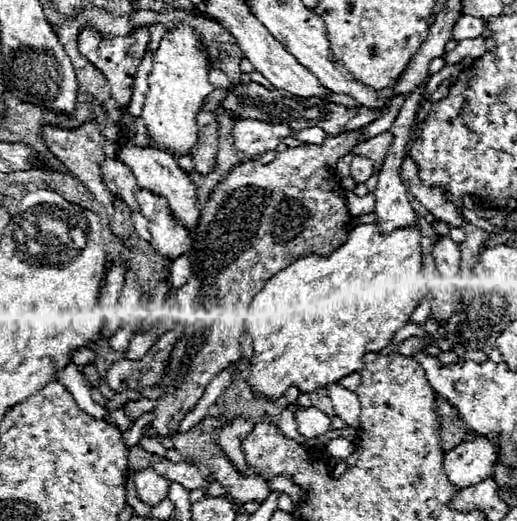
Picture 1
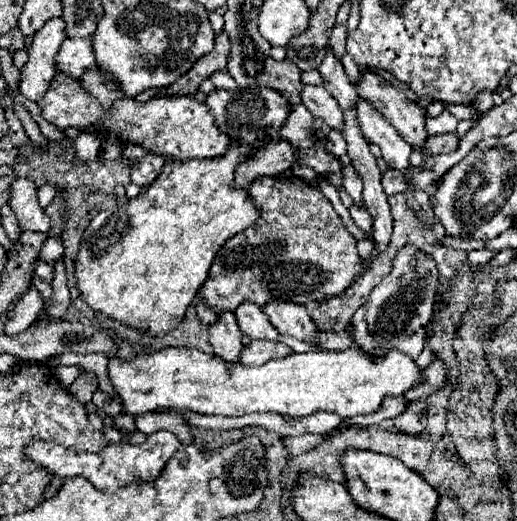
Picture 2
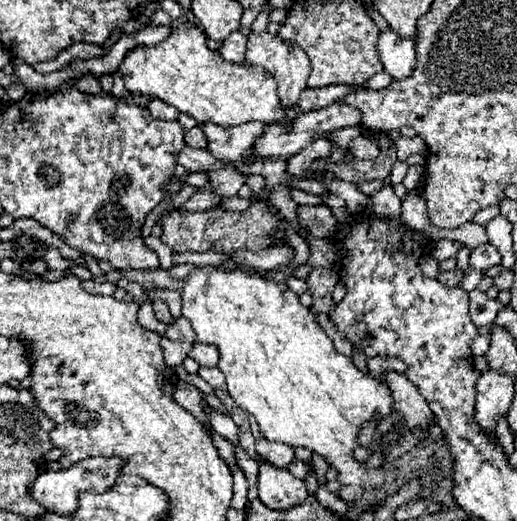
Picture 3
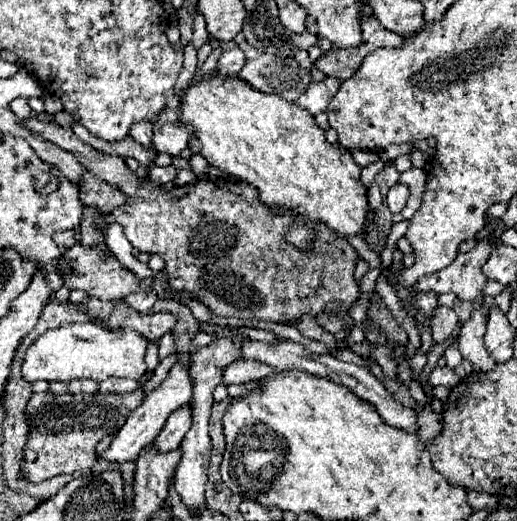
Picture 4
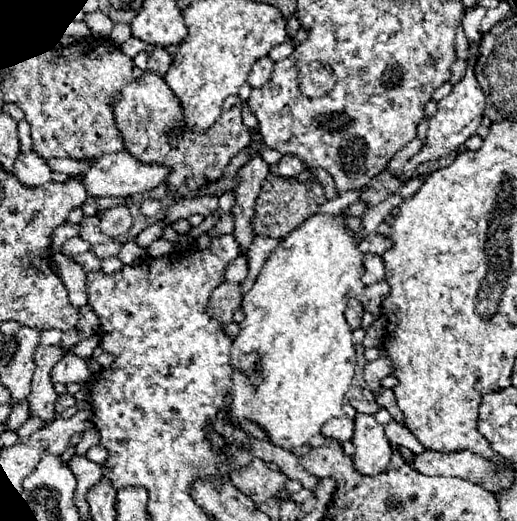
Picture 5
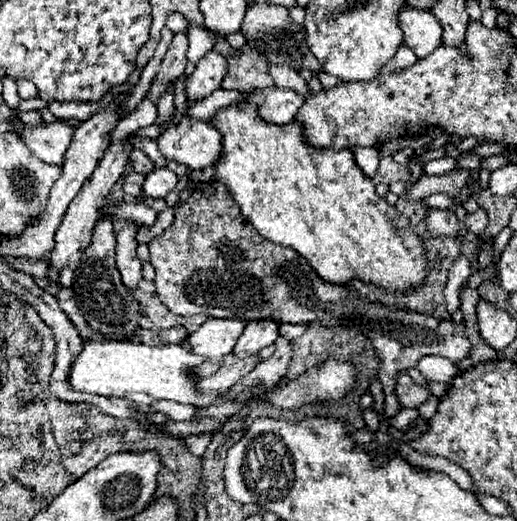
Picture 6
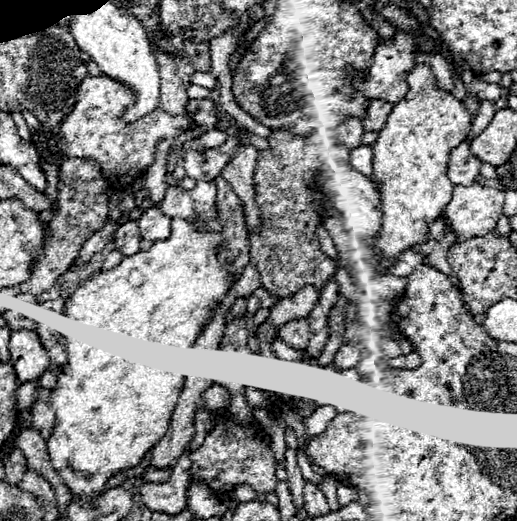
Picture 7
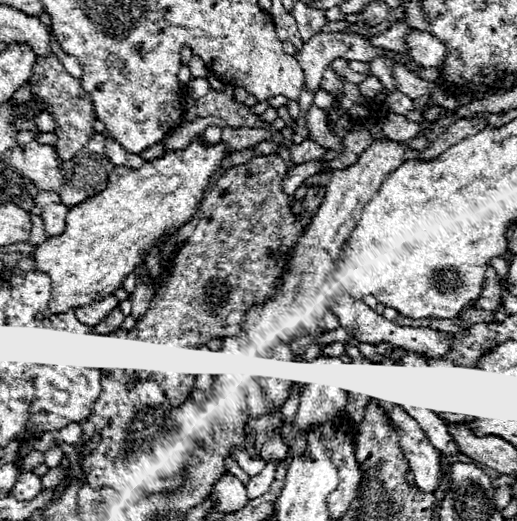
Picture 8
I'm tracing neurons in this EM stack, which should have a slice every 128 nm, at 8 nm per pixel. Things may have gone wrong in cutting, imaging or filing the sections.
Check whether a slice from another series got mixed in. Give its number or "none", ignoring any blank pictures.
none

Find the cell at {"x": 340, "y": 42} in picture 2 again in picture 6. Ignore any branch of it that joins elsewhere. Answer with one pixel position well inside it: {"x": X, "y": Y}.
{"x": 175, "y": 63}

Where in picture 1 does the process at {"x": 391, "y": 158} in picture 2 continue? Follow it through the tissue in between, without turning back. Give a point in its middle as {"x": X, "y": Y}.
{"x": 278, "y": 67}

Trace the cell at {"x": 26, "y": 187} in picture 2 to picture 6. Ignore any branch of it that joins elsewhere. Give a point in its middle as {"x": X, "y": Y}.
{"x": 477, "y": 222}

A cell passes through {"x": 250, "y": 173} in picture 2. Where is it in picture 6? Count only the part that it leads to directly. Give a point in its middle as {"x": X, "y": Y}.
{"x": 197, "y": 145}

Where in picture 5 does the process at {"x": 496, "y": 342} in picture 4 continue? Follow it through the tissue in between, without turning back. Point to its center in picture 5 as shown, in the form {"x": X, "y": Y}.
{"x": 130, "y": 502}

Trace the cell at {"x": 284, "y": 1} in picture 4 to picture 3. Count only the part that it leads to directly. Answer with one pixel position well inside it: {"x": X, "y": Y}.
{"x": 288, "y": 63}

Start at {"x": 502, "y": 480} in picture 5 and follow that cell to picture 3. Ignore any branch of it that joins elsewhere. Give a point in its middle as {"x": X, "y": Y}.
{"x": 234, "y": 519}

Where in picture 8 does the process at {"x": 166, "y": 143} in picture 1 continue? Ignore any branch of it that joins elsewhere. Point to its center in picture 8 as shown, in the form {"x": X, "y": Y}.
{"x": 301, "y": 513}

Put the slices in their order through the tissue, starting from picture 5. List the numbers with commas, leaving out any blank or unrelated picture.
5, 3, 7, 8, 4, 1, 6, 2

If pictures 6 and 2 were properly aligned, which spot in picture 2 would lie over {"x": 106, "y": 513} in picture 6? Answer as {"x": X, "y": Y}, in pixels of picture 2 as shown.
{"x": 405, "y": 514}

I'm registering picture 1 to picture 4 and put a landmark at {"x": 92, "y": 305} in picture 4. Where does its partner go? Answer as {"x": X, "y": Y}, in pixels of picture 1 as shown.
{"x": 235, "y": 90}

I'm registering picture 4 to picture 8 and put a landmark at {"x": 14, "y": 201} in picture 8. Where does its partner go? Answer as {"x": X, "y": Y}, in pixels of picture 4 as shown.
{"x": 244, "y": 11}

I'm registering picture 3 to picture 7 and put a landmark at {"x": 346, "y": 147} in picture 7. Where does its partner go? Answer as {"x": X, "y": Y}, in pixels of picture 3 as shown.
{"x": 185, "y": 156}

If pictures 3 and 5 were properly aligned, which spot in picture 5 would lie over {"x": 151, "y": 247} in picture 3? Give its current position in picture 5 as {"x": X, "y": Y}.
{"x": 338, "y": 192}

